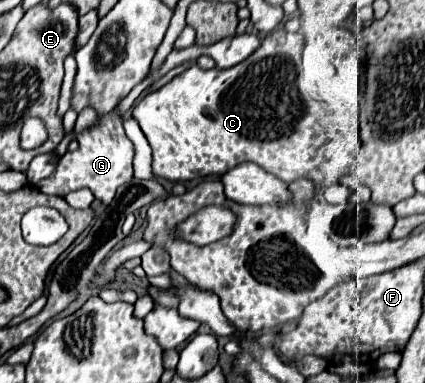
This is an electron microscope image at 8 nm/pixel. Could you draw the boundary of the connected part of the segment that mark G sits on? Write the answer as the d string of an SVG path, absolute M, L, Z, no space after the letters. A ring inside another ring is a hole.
M111 112L111 116L99 118L99 124L79 134L77 140L79 140L79 148L75 152L63 154L57 166L57 172L37 182L37 188L43 194L55 194L55 196L67 196L67 192L89 188L97 200L101 200L103 204L109 204L115 198L117 188L133 178L133 156L135 156L133 142L129 138L119 138L117 112Z

